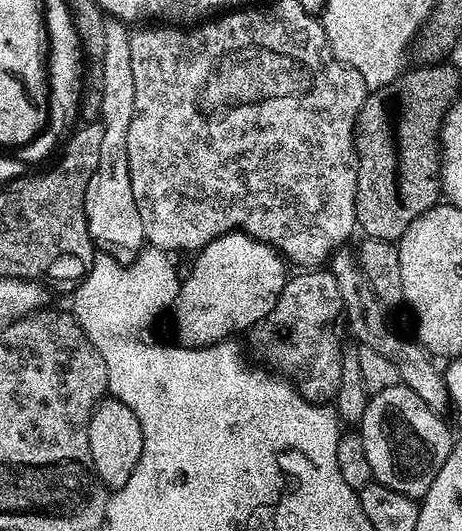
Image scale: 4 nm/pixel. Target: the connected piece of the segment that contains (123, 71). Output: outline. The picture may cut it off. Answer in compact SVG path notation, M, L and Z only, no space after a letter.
M106 19L106 50L98 62L98 75L102 78L102 110L98 121L102 125L102 158L98 158L98 166L94 174L90 174L90 182L86 182L86 222L93 245L103 255L127 262L138 255L146 241L142 218L138 218L138 206L134 202L134 190L130 190L130 158L126 158L126 134L130 134L130 118L134 118L134 70L130 63L130 28L123 20Z

